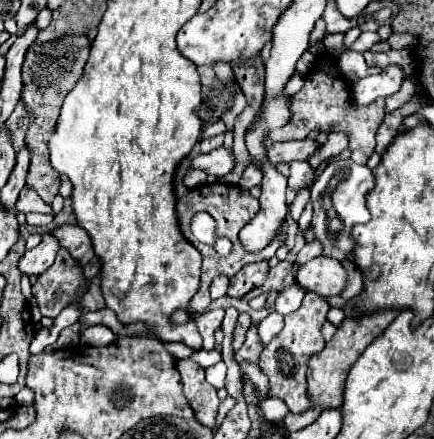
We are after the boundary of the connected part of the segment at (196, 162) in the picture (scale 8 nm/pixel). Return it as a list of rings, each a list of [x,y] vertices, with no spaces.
[[[224,146],[212,150],[210,154],[200,154],[192,160],[192,168],[200,168],[216,178],[222,178],[234,170],[234,154],[232,150],[226,150]]]

